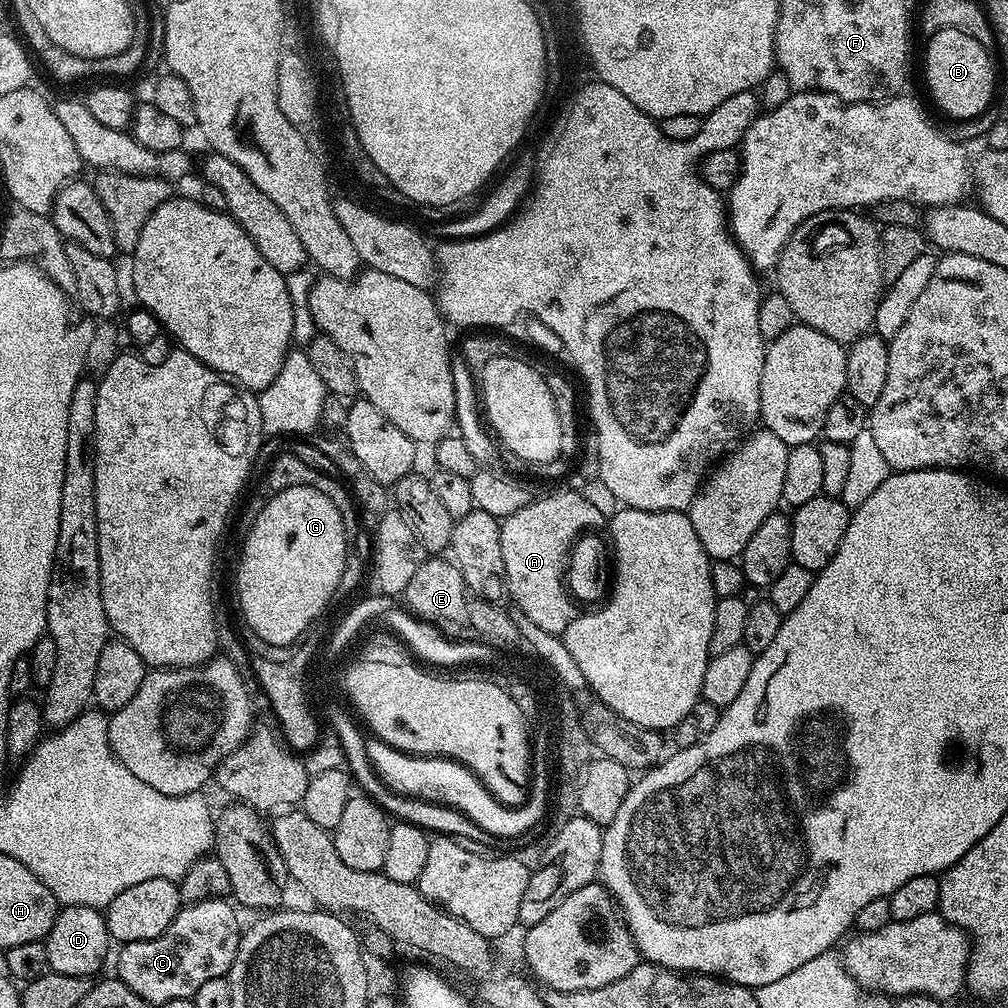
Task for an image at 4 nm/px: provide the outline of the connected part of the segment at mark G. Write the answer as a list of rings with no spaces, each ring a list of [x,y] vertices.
[[[290,486],[290,490],[282,490],[281,492],[272,492],[267,497],[262,512],[255,518],[251,527],[247,529],[248,537],[244,540],[244,549],[240,552],[240,569],[236,572],[236,596],[240,599],[240,608],[244,612],[248,612],[247,627],[257,629],[262,633],[263,640],[266,643],[269,640],[288,640],[291,639],[295,632],[300,632],[303,624],[308,623],[308,619],[315,615],[317,610],[324,605],[324,600],[330,599],[332,592],[332,584],[338,582],[340,574],[340,548],[346,546],[346,537],[340,536],[340,515],[334,505],[330,503],[330,498],[325,496],[316,496],[316,491],[310,486]]]

